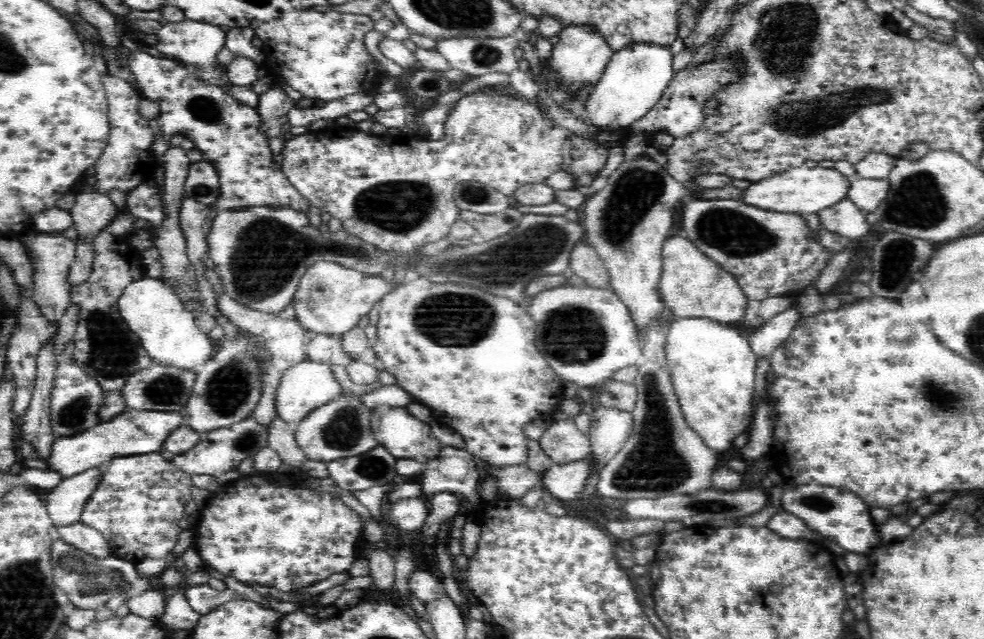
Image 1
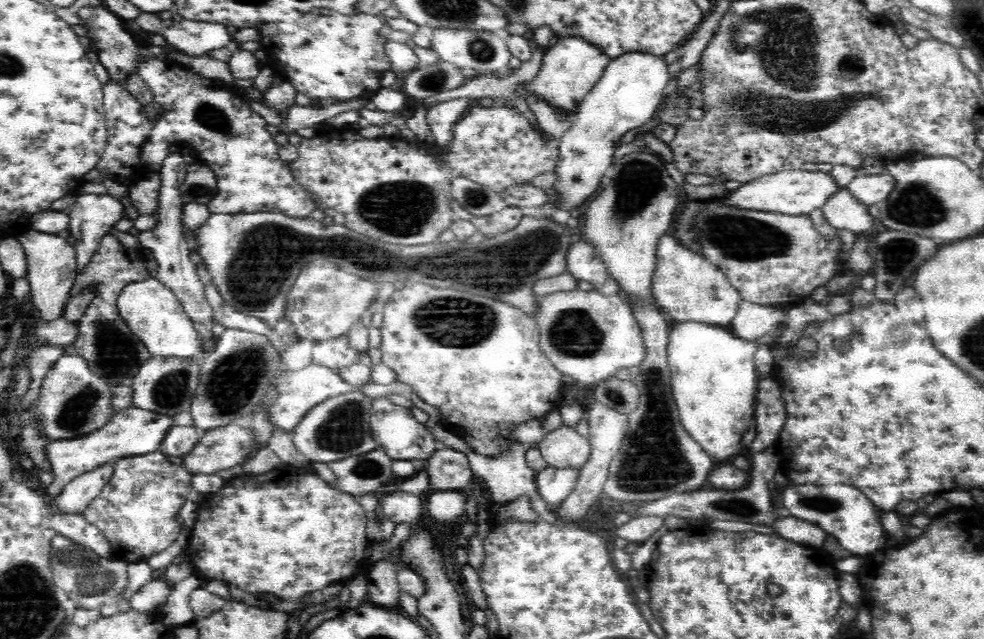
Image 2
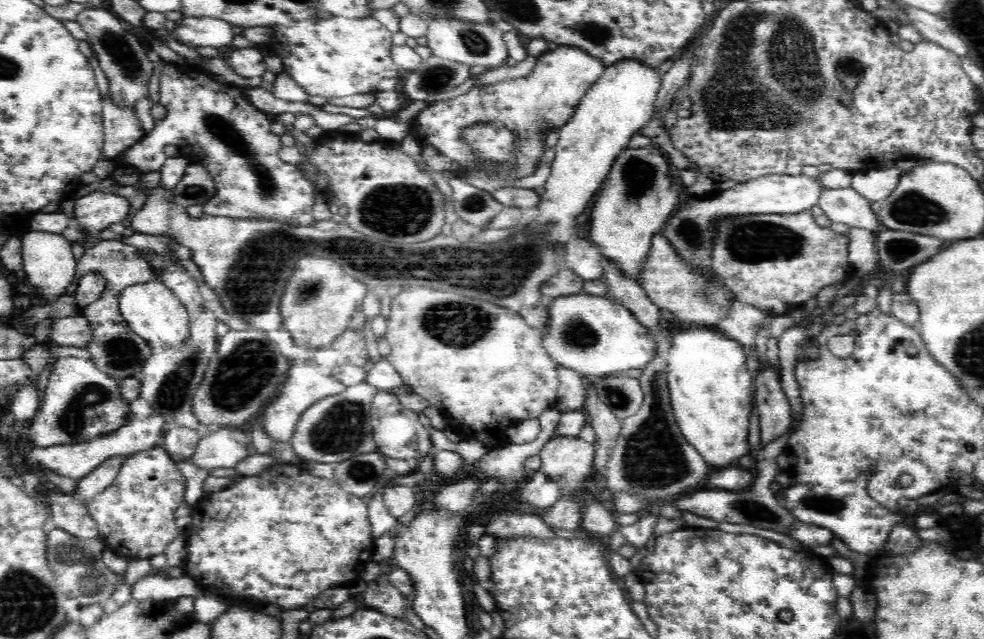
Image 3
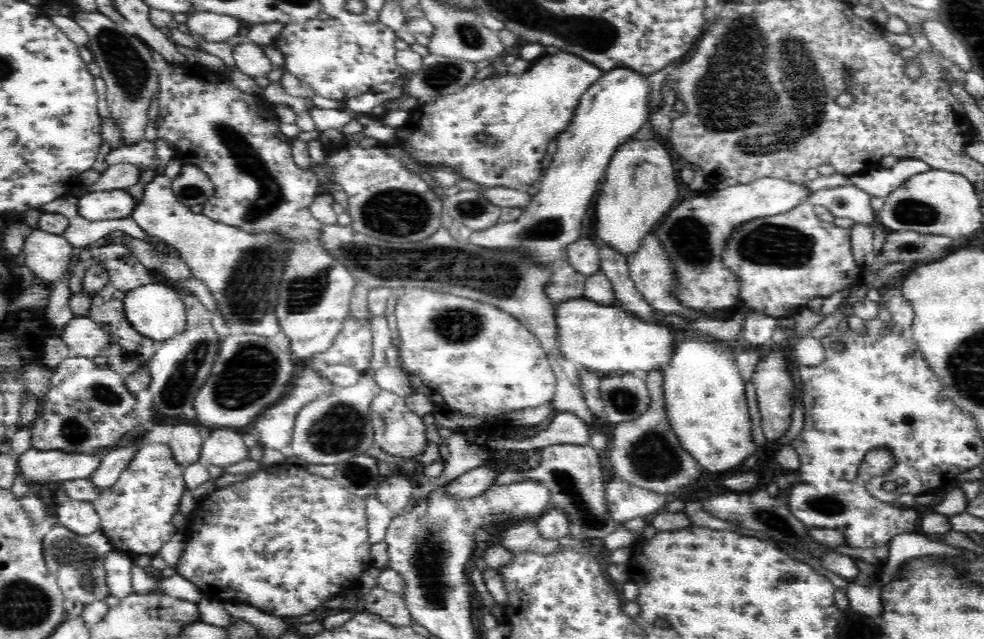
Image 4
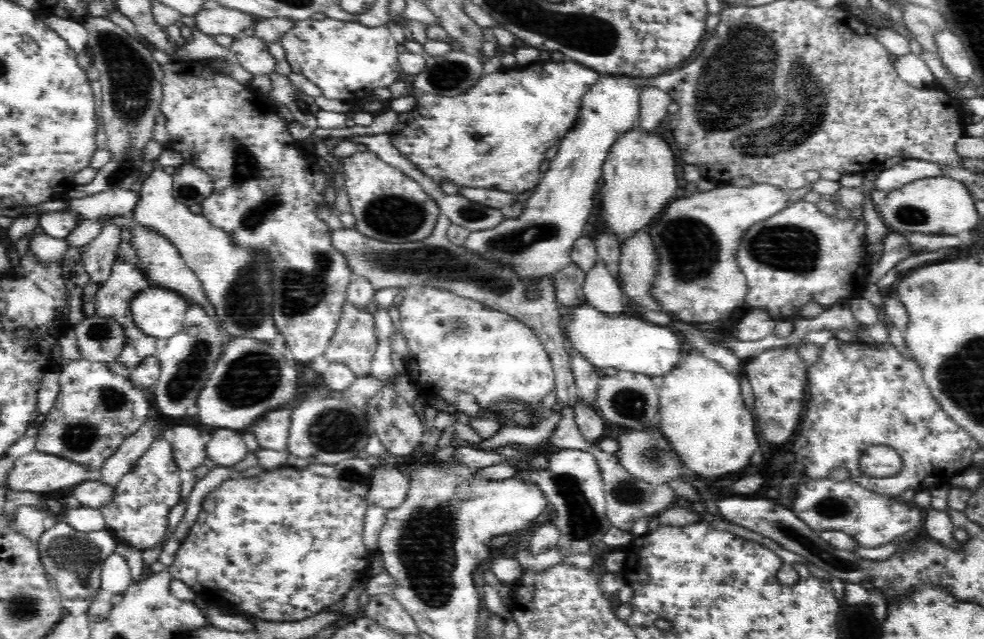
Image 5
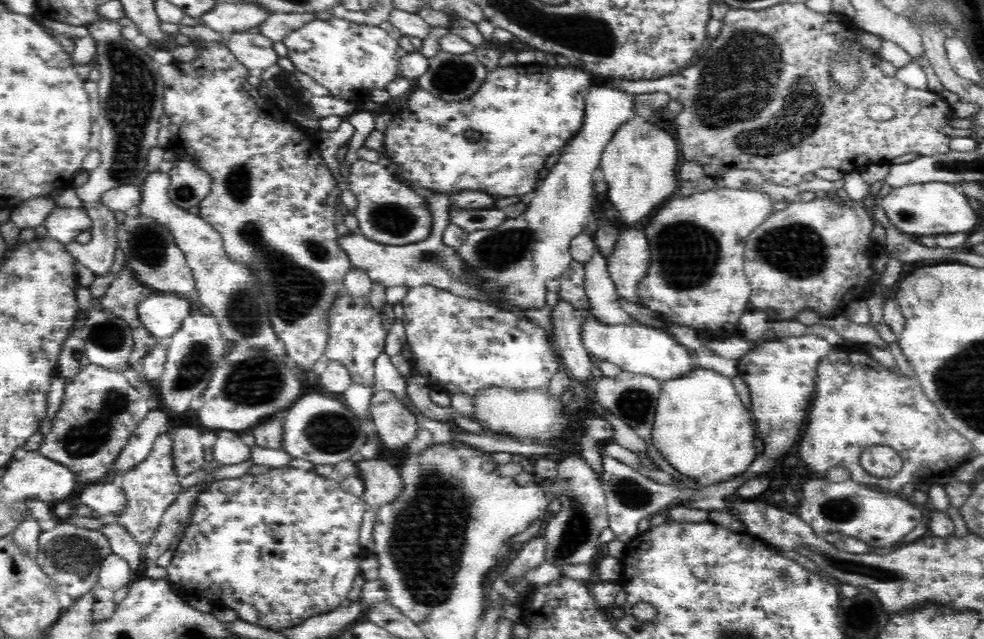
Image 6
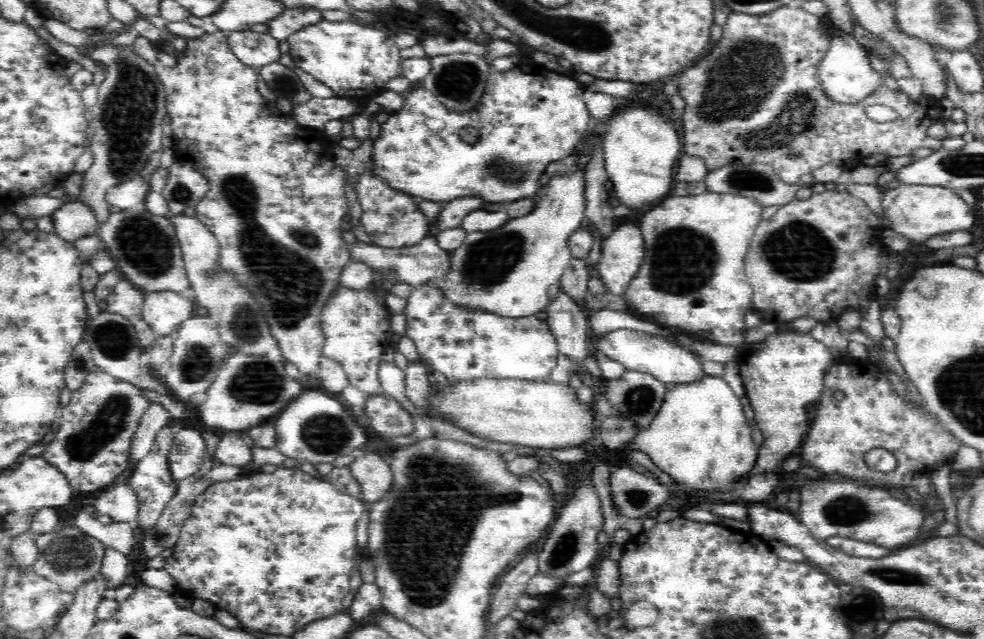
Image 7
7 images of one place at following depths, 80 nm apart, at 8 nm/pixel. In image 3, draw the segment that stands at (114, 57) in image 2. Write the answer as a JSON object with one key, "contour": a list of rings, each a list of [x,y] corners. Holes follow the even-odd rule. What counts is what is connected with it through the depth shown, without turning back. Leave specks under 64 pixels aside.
{"contour":[[[107,7],[85,8],[77,14],[77,21],[88,34],[87,41],[94,50],[94,57],[98,59],[99,67],[108,77],[110,97],[115,104],[136,110],[136,102],[148,97],[147,84],[154,68],[153,62],[146,56],[147,48],[128,32],[120,18]]]}

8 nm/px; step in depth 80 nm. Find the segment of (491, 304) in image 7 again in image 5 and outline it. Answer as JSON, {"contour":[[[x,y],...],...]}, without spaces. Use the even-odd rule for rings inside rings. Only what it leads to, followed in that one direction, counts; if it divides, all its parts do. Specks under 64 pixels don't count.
{"contour":[[[601,75],[596,84],[583,97],[581,112],[576,126],[564,140],[558,143],[556,158],[548,162],[538,188],[532,190],[523,198],[522,214],[516,218],[504,219],[495,228],[472,231],[466,238],[463,248],[486,262],[495,262],[499,266],[507,266],[523,286],[523,294],[529,300],[540,298],[538,284],[542,278],[553,276],[562,268],[572,263],[570,251],[578,238],[583,236],[583,230],[588,226],[586,220],[592,213],[594,194],[599,192],[598,180],[603,175],[603,165],[611,145],[619,140],[627,130],[640,127],[640,92],[638,79],[626,75]]]}

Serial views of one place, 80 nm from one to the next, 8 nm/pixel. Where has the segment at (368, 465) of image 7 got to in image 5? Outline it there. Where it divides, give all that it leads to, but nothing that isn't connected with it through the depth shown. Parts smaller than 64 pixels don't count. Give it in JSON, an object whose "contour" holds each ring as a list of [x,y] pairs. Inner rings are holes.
{"contour":[[[373,461],[366,502],[387,509],[398,508],[407,495],[407,476],[394,467],[380,467]]]}

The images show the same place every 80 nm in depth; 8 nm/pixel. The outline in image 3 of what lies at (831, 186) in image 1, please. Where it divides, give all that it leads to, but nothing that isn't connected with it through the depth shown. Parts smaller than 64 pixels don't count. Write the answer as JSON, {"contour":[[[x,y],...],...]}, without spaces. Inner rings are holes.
{"contour":[[[804,174],[759,176],[731,189],[722,190],[722,194],[712,200],[702,200],[696,202],[696,206],[692,208],[680,210],[664,228],[664,239],[670,243],[671,250],[678,254],[681,262],[693,270],[693,274],[705,278],[705,282],[717,282],[721,284],[721,288],[727,288],[728,286],[724,285],[724,277],[717,276],[711,261],[720,222],[726,218],[740,218],[752,214],[789,215],[802,212],[803,209],[818,205],[818,198],[823,189],[826,188],[822,188],[818,177],[812,178]]]}

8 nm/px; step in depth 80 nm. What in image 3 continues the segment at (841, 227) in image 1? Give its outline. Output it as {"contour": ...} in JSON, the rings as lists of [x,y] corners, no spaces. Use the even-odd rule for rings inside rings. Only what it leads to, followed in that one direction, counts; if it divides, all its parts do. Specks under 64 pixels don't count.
{"contour":[[[851,186],[848,188],[823,189],[818,205],[831,222],[878,233],[881,222],[870,207],[871,202]]]}

